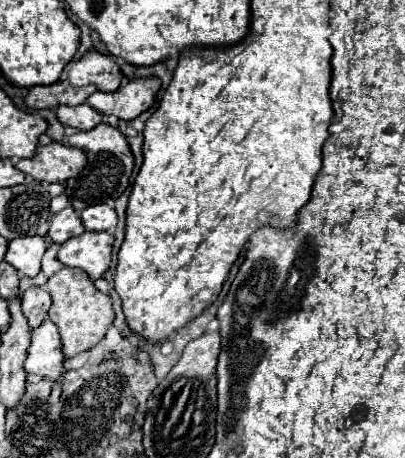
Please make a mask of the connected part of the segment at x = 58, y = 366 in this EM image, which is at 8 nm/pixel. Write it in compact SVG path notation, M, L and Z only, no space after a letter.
M45 319L39 325L39 329L33 331L31 347L27 351L25 371L37 373L49 381L59 381L65 373L63 363L65 363L65 355L63 355L59 331L57 331L55 323Z

